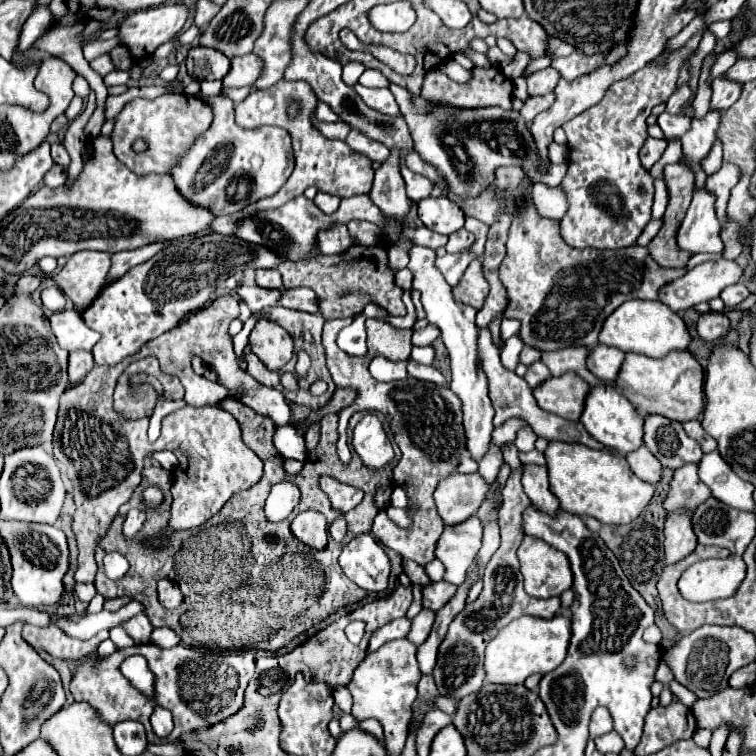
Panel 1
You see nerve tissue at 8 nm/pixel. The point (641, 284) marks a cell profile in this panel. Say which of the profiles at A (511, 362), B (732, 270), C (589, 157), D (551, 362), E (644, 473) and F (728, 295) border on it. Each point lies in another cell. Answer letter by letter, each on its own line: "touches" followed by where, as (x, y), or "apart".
A: touches (521, 338)
B: touches (669, 283)
C: touches (588, 247)
D: touches (566, 347)
E: apart
F: apart

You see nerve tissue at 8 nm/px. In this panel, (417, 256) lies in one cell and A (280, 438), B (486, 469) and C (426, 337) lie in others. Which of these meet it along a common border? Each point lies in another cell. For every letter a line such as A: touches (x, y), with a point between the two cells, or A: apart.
A: apart
B: touches (486, 450)
C: touches (437, 326)

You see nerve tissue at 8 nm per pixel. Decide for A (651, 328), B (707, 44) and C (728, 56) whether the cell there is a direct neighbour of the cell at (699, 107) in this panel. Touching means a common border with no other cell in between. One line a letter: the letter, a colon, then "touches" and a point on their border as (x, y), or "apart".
A: apart
B: touches (699, 70)
C: touches (712, 67)

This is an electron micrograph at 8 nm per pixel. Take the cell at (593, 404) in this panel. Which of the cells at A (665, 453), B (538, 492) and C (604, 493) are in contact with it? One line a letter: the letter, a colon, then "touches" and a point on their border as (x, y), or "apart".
A: touches (643, 430)
B: apart
C: touches (614, 452)

